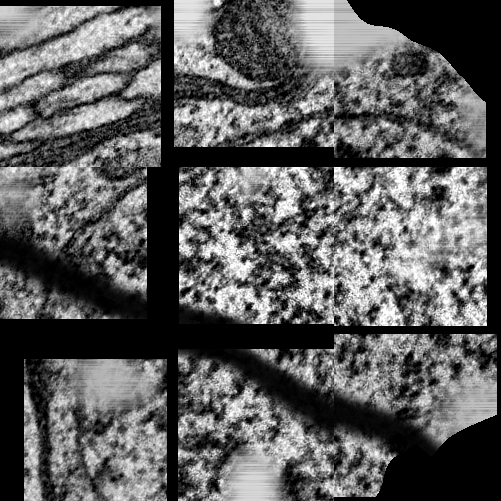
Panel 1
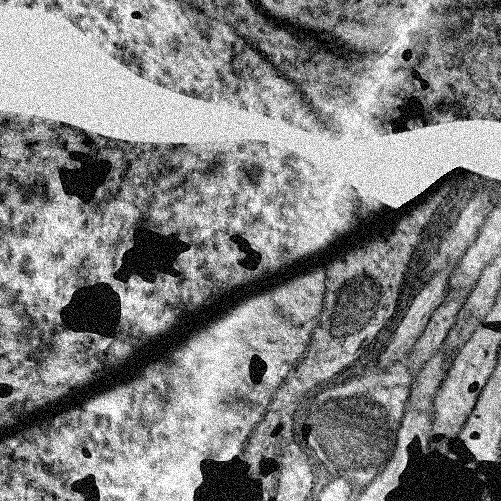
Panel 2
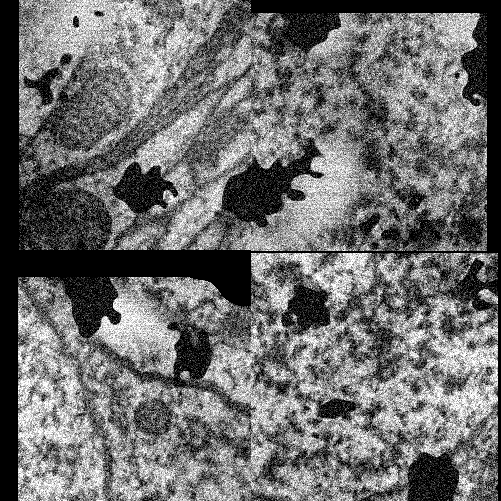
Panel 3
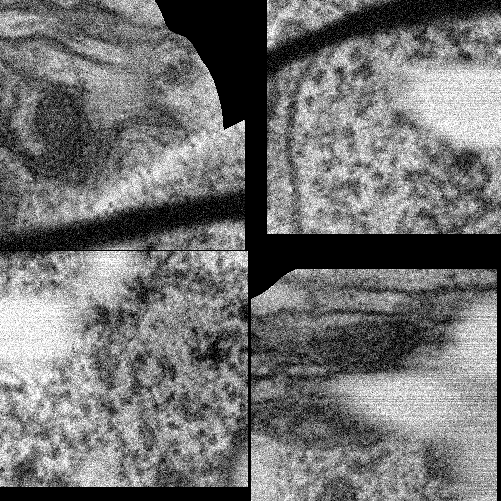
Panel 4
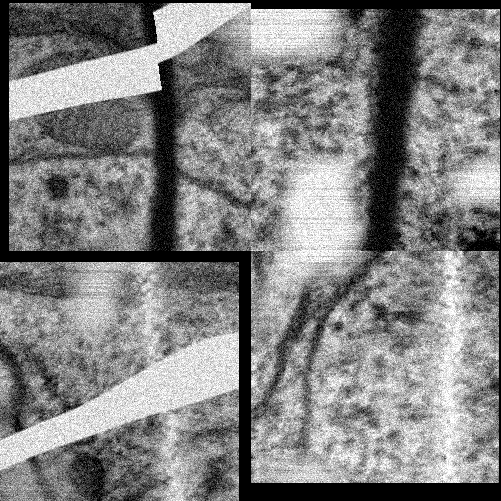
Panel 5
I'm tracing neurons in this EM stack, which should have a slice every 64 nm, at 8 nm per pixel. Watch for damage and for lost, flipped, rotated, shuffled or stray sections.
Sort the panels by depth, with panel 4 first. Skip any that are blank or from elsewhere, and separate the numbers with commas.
4, 5, 3, 1, 2

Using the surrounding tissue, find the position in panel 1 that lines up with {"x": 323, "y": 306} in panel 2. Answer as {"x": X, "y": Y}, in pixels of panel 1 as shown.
{"x": 140, "y": 180}

